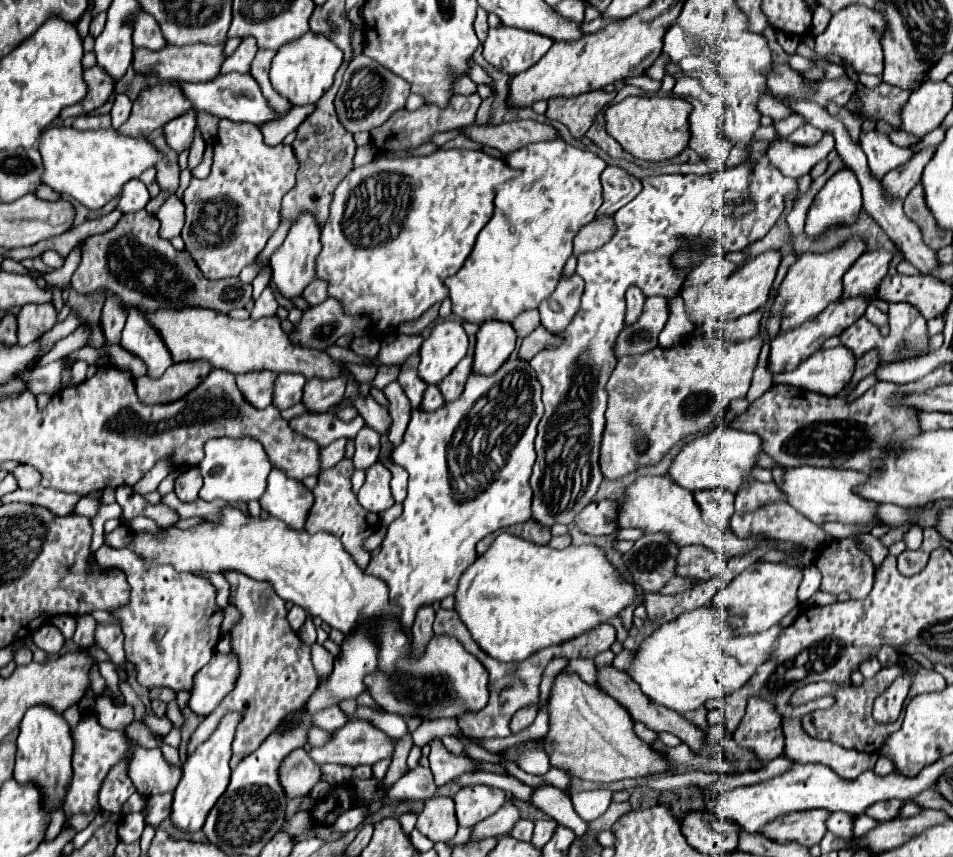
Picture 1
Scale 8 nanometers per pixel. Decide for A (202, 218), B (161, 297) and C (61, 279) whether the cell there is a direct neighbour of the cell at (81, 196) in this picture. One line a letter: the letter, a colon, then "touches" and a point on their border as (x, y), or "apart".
A: apart
B: apart
C: apart

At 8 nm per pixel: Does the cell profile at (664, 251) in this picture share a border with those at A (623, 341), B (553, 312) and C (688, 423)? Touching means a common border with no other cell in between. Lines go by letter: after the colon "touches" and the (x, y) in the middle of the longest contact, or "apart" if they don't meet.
A: touches (615, 343)
B: touches (579, 302)
C: touches (605, 420)

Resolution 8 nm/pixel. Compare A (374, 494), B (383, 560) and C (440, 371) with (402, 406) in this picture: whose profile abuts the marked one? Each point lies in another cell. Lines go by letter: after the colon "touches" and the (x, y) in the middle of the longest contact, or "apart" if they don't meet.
A: apart
B: touches (405, 429)
C: apart

